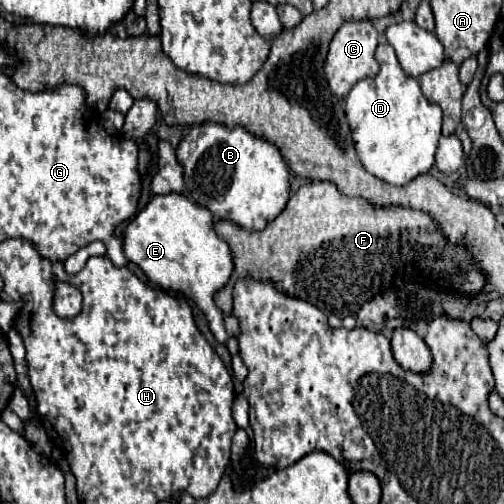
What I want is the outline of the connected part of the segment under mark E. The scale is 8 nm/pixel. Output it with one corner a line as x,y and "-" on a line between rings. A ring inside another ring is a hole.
182,193
154,195
124,229
124,255
128,261
136,263
154,285
192,299
204,313
216,341
228,341
224,315
216,309
212,297
216,289
222,289
228,283
232,273
232,255
228,245
214,233
212,213
208,209
192,203

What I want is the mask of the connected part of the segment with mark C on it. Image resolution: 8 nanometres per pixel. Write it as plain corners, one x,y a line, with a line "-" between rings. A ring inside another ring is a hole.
348,21
334,33
334,37
328,43
328,55
324,63
324,75
332,95
344,99
358,81
374,77
378,73
380,67
374,57
376,45
378,45
378,31
370,21

